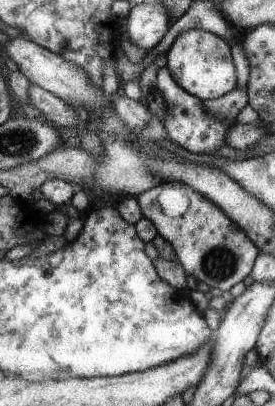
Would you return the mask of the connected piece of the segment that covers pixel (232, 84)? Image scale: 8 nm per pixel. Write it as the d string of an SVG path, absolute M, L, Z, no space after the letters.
M197 28L187 30L180 33L165 52L166 68L170 69L175 81L185 91L197 96L202 102L217 99L237 88L231 48L229 41L217 34Z

